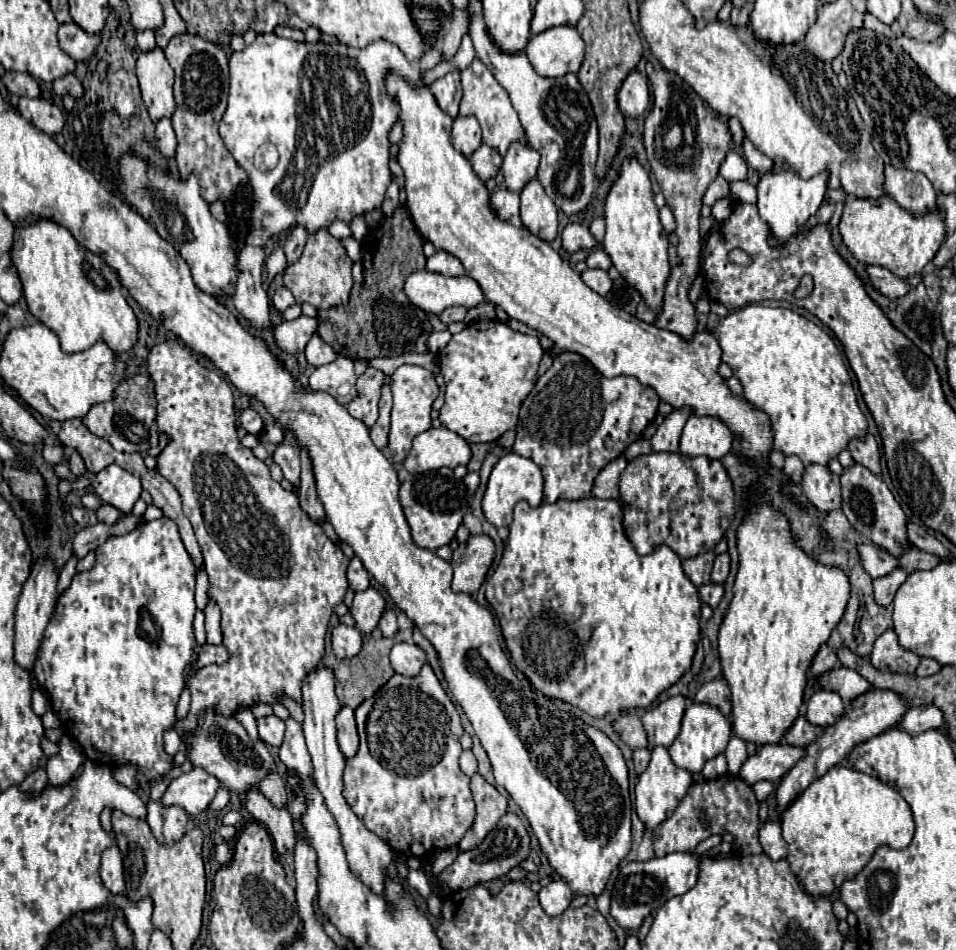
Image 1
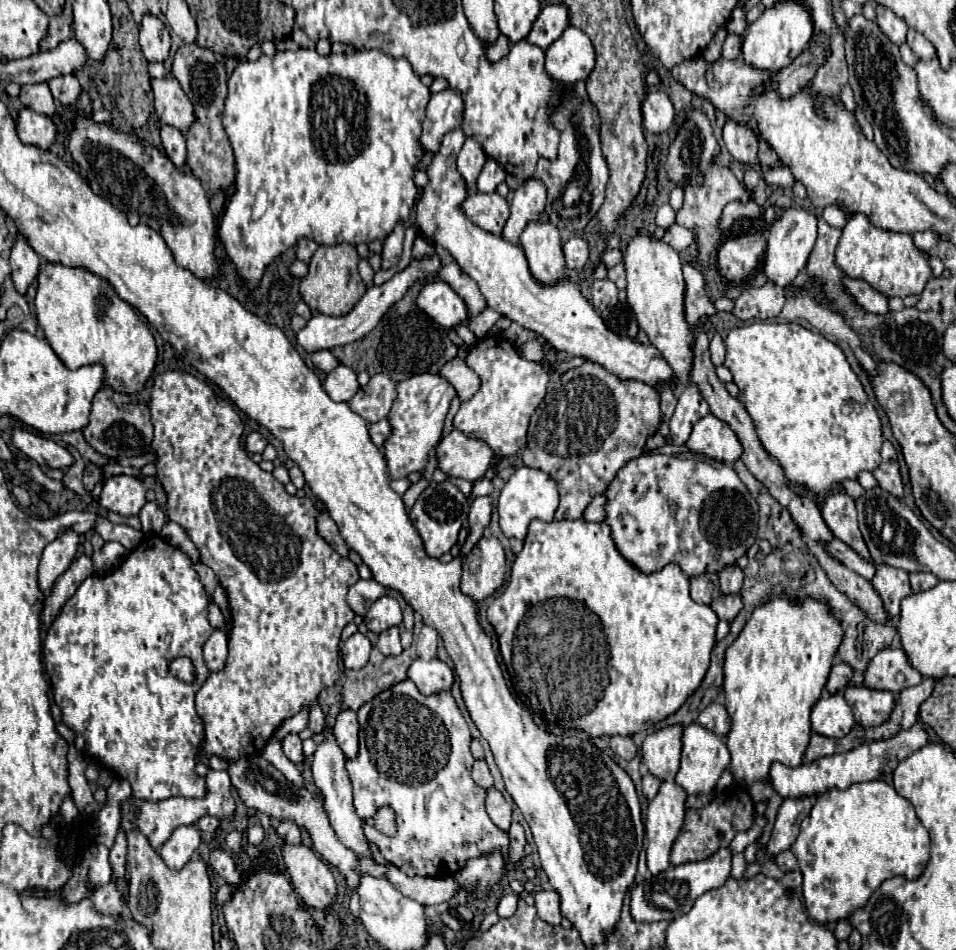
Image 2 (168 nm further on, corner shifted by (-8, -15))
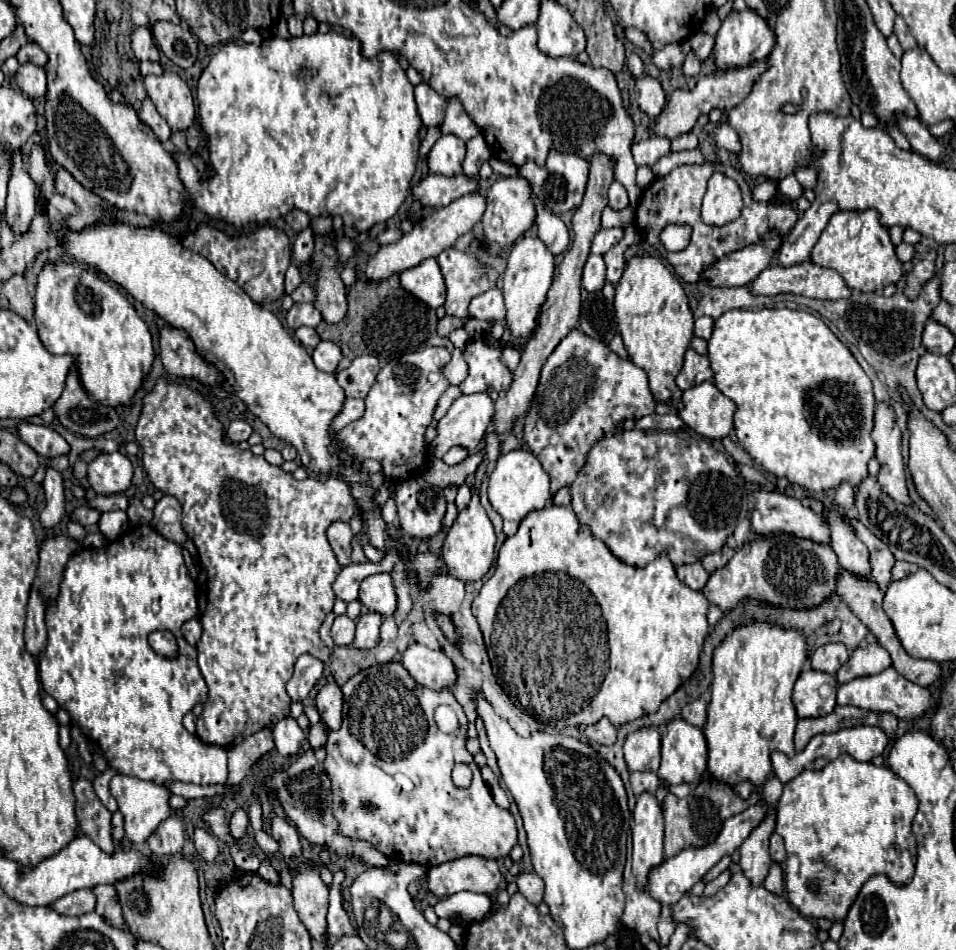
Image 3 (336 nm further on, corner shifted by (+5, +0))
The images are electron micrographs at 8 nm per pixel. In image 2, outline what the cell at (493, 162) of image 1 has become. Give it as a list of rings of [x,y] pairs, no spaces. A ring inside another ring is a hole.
[[[487,160],[479,178],[477,178],[477,190],[479,192],[495,192],[495,188],[505,180],[505,170],[501,168],[501,164],[497,164],[495,160]]]

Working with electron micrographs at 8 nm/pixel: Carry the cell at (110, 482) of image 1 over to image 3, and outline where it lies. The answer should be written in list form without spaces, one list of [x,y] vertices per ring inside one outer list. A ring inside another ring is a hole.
[[[100,453],[88,465],[88,483],[98,495],[124,493],[132,485],[132,463],[122,453]]]

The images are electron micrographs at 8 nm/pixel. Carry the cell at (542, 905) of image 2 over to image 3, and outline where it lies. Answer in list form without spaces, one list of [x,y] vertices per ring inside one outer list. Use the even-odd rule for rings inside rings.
[[[520,873],[516,879],[518,891],[534,905],[538,905],[542,901],[544,895],[544,881],[536,875],[536,873]]]

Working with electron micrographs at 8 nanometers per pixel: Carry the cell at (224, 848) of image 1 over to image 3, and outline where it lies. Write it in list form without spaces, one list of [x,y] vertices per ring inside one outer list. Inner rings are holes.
[[[198,827],[198,829],[194,831],[194,845],[196,845],[196,851],[200,853],[200,857],[202,857],[204,861],[214,861],[214,859],[216,859],[216,855],[218,855],[218,845],[216,845],[216,837],[214,837],[210,831]]]

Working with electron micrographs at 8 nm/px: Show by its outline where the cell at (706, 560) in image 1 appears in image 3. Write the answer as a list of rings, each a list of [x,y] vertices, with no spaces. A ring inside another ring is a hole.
[[[700,561],[690,563],[690,565],[680,565],[680,567],[676,567],[676,575],[678,575],[678,579],[680,579],[686,587],[696,589],[696,591],[700,591],[700,589],[706,585],[708,577],[710,577],[708,571],[702,567]]]

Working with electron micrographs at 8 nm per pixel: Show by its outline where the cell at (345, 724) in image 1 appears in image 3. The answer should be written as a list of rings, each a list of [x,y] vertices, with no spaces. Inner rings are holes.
[[[328,681],[316,695],[316,709],[322,717],[322,723],[332,731],[340,727],[342,719],[342,691],[334,681]]]

